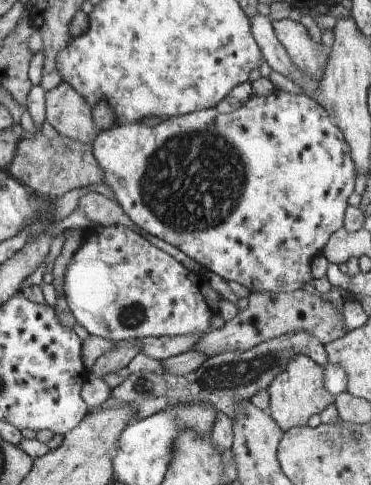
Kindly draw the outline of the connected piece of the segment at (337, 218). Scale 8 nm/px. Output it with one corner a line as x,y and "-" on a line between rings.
275,89
273,93
266,96
249,96
249,101
232,113
219,113
215,107
212,107
170,117
155,127
142,123
120,126
115,123
106,130
100,129
92,144
96,160
100,168
104,170
105,184
113,191
116,201
138,227
173,247
181,249
197,263
201,263
209,271
214,271
226,281
237,281
245,285
250,292
285,293
297,291
305,287
307,283
313,282
312,260
317,254
322,253
331,235
339,227
343,227
343,213
347,209
347,199
355,185
355,169
351,163
352,149
343,131
335,125
324,106
305,94
295,94
279,89

